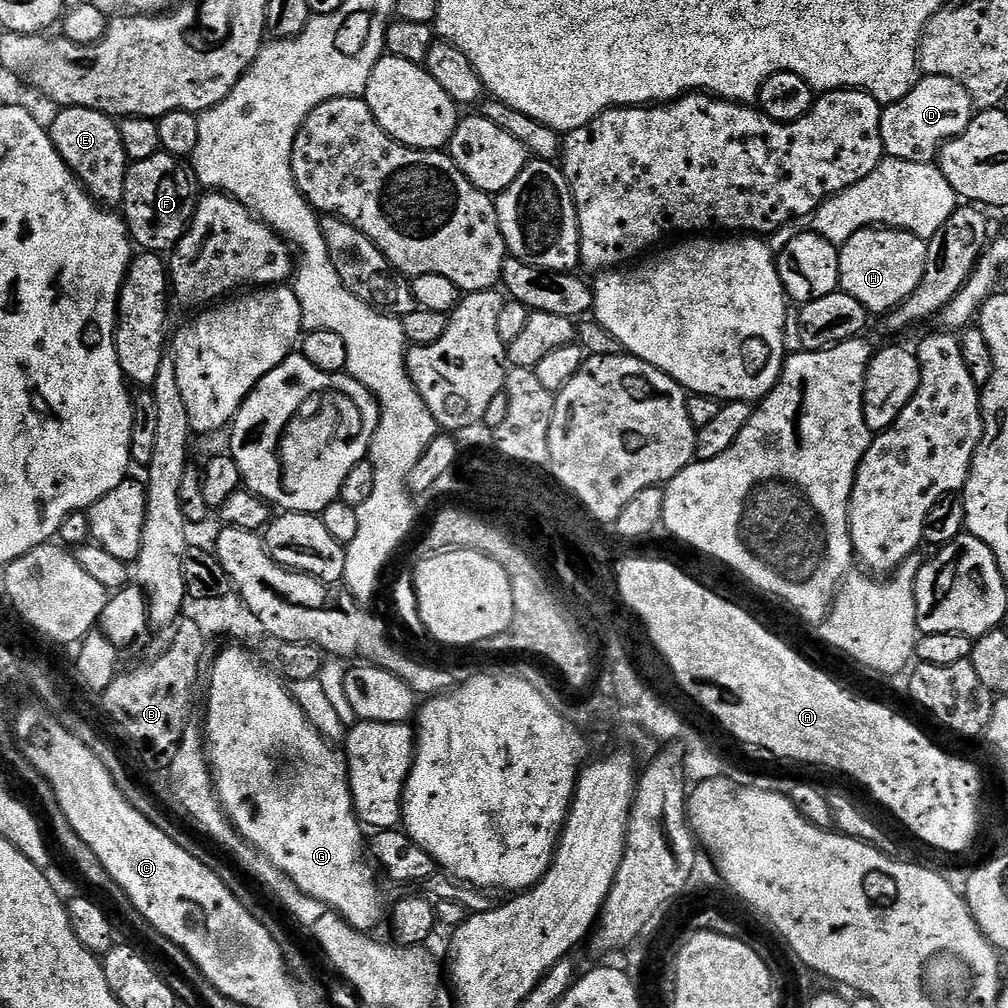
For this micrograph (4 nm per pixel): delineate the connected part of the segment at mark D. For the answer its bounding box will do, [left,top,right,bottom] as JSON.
[880,75,975,164]

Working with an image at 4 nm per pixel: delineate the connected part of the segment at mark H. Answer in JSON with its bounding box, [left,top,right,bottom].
[839,228,928,314]

